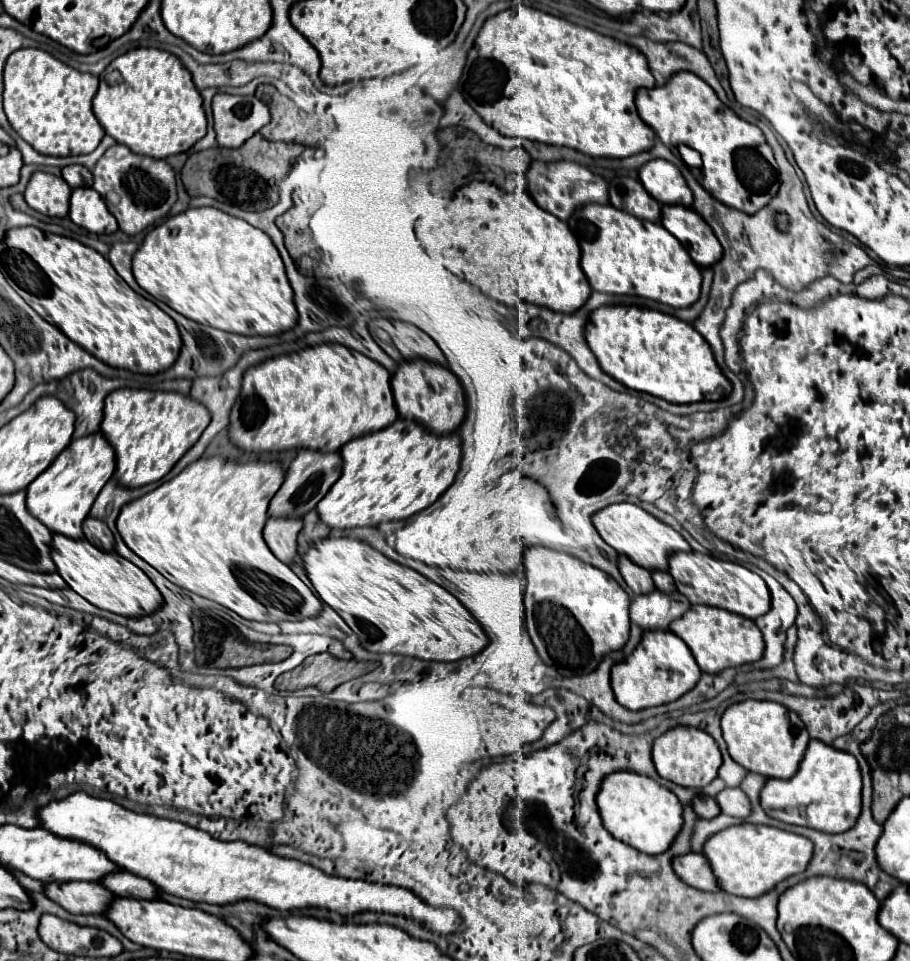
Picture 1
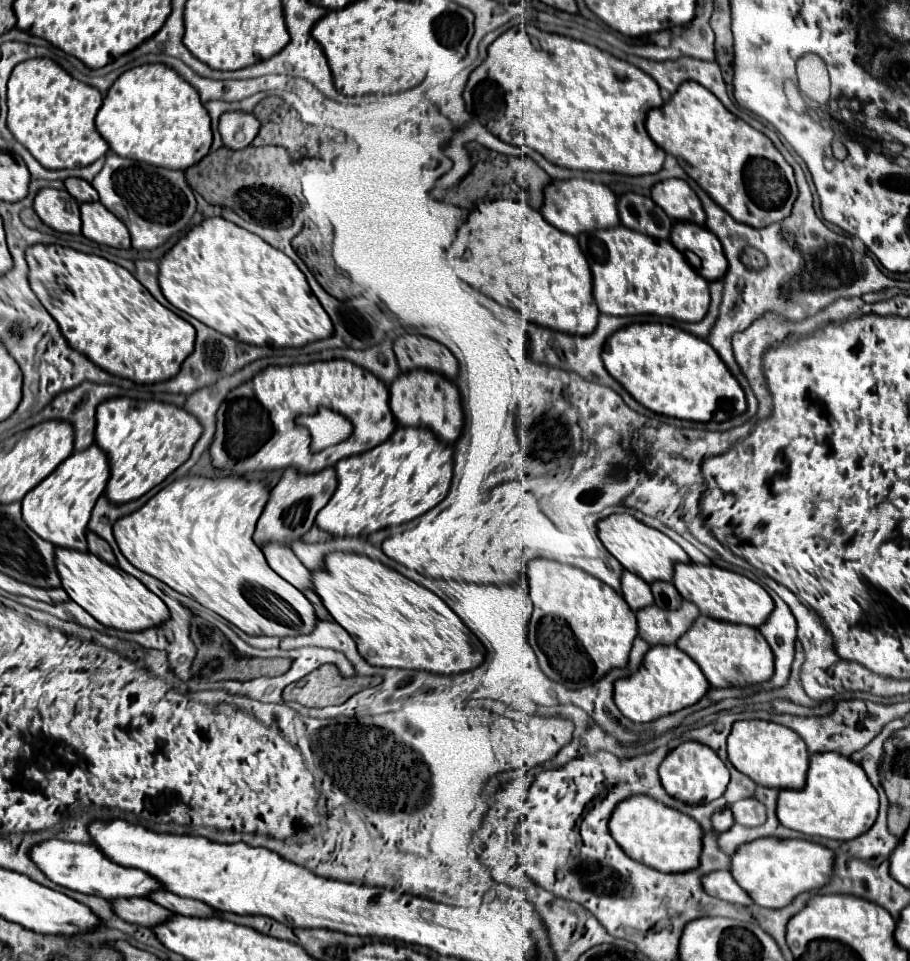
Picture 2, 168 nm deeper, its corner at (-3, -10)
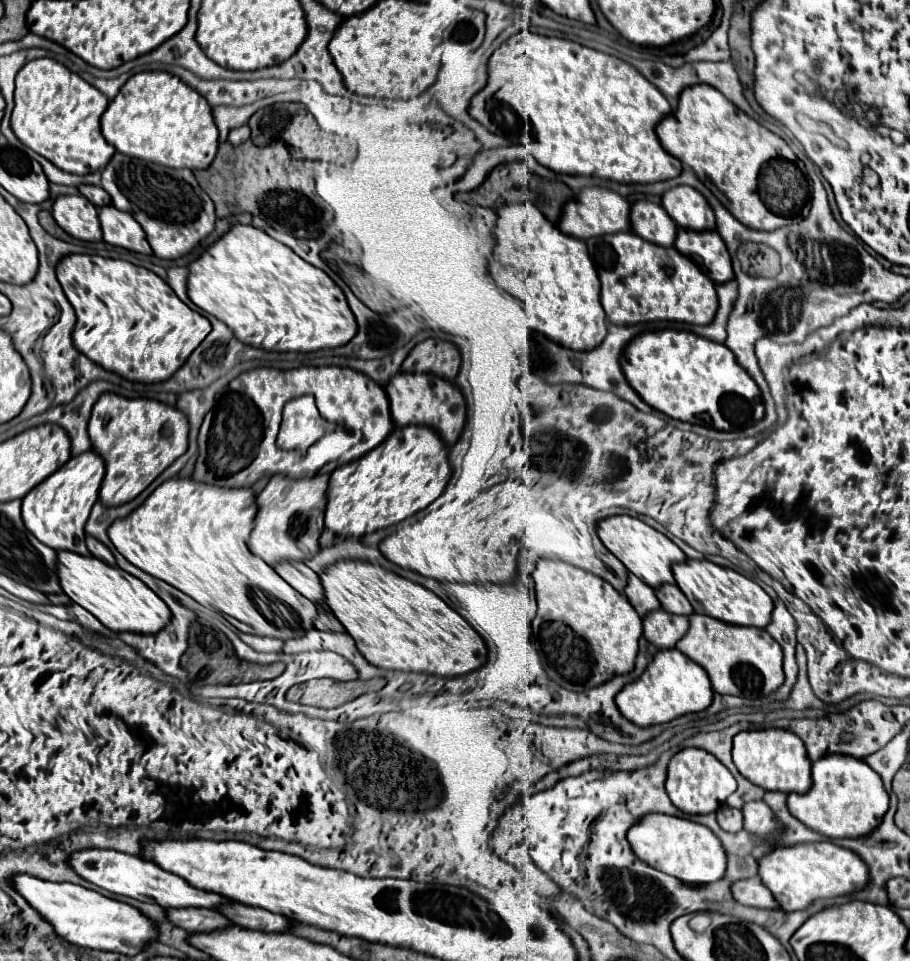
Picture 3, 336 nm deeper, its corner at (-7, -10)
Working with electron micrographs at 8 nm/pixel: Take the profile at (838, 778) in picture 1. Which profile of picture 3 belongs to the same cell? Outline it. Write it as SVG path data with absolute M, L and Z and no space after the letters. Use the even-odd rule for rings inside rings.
M829 754L813 762L813 786L805 794L789 794L787 806L795 818L799 818L811 830L829 838L861 838L871 834L889 810L889 794L883 788L881 776L867 766L867 762L857 758L847 758L845 754Z

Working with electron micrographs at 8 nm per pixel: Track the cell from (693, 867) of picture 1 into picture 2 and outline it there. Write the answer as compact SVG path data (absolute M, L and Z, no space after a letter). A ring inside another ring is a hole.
M717 870L717 872L709 872L701 878L701 884L703 884L703 890L709 894L709 896L715 896L719 900L725 900L725 902L733 902L733 904L741 904L741 906L747 906L747 904L753 904L751 898L747 896L747 892L733 880L731 872L729 870Z

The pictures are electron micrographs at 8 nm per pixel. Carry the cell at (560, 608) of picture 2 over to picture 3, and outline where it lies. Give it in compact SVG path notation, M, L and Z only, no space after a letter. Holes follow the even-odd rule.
M539 560L533 578L537 584L539 610L531 622L531 644L539 652L541 662L545 662L543 668L553 682L567 690L581 692L633 670L641 636L641 618L623 594L595 574L561 560Z

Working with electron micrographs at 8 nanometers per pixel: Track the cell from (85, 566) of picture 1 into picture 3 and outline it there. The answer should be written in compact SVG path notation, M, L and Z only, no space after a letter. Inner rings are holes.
M57 552L57 576L63 592L113 632L155 634L171 620L171 610L167 604L141 580L117 566L111 568L93 556Z

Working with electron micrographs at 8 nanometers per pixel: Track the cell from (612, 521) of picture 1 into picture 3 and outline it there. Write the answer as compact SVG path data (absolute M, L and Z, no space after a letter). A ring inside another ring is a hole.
M609 516L609 518L601 520L597 524L597 536L607 546L607 550L623 562L623 566L629 572L633 572L639 580L643 580L651 588L659 588L663 584L675 584L671 566L675 562L687 560L683 550L679 546L675 546L665 534L657 532L655 528L651 528L645 522L631 518L631 516Z

